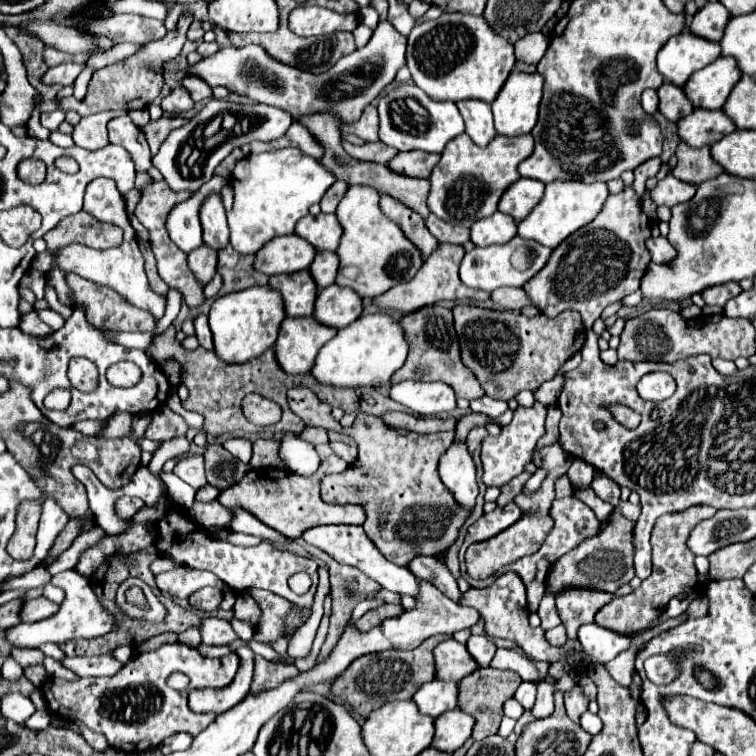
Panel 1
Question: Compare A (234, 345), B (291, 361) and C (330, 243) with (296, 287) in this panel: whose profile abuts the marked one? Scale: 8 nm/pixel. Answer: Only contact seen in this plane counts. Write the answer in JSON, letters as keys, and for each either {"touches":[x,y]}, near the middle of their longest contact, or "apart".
{"A":{"touches":[279,297]},"B":{"touches":[298,317]},"C":"apart"}

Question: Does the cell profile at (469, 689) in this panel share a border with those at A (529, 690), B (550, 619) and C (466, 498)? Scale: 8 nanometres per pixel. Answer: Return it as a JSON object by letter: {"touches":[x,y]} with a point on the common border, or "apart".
{"A":{"touches":[517,688]},"B":"apart","C":"apart"}

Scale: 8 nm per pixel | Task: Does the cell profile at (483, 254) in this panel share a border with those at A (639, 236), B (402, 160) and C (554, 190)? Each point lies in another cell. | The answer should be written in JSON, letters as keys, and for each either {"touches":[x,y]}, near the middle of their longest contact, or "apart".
{"A":{"touches":[540,269]},"B":"apart","C":{"touches":[534,241]}}

